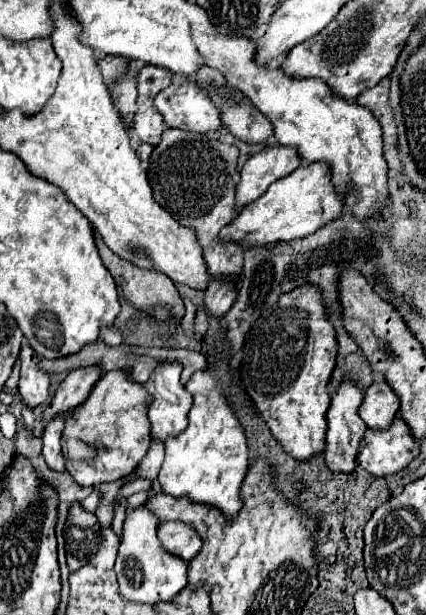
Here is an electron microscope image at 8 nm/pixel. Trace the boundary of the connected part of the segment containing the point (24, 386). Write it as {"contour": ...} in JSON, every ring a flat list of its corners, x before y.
{"contour":[[22,344,20,362,22,362,22,370,20,370,18,392,28,408,36,408,38,404,46,402,46,398,48,398,50,378,44,370,38,368,38,356,34,354,34,350,28,344]]}

